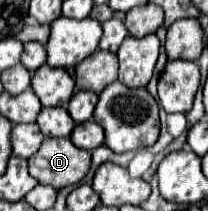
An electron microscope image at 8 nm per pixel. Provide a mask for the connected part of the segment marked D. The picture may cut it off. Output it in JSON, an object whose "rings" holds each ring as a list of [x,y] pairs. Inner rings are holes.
{"rings":[[[45,139],[41,149],[29,157],[29,173],[55,189],[79,183],[91,167],[91,151],[79,149],[71,139]]]}

